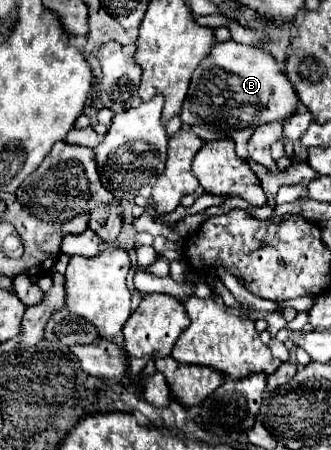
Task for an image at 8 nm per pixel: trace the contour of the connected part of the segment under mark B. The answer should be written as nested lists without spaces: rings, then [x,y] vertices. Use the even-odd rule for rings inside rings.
[[[223,41],[223,43],[213,43],[209,55],[199,63],[199,67],[195,69],[193,77],[191,77],[191,87],[189,93],[185,97],[183,109],[181,109],[181,121],[191,125],[191,127],[203,127],[211,133],[215,133],[219,139],[231,139],[237,145],[237,155],[241,159],[247,159],[247,141],[249,135],[253,133],[253,129],[261,123],[269,123],[269,121],[285,121],[291,113],[295,113],[295,105],[297,105],[297,93],[293,91],[293,85],[289,83],[289,79],[279,71],[277,61],[265,53],[263,49],[251,47],[251,45],[241,45],[237,41]]]

